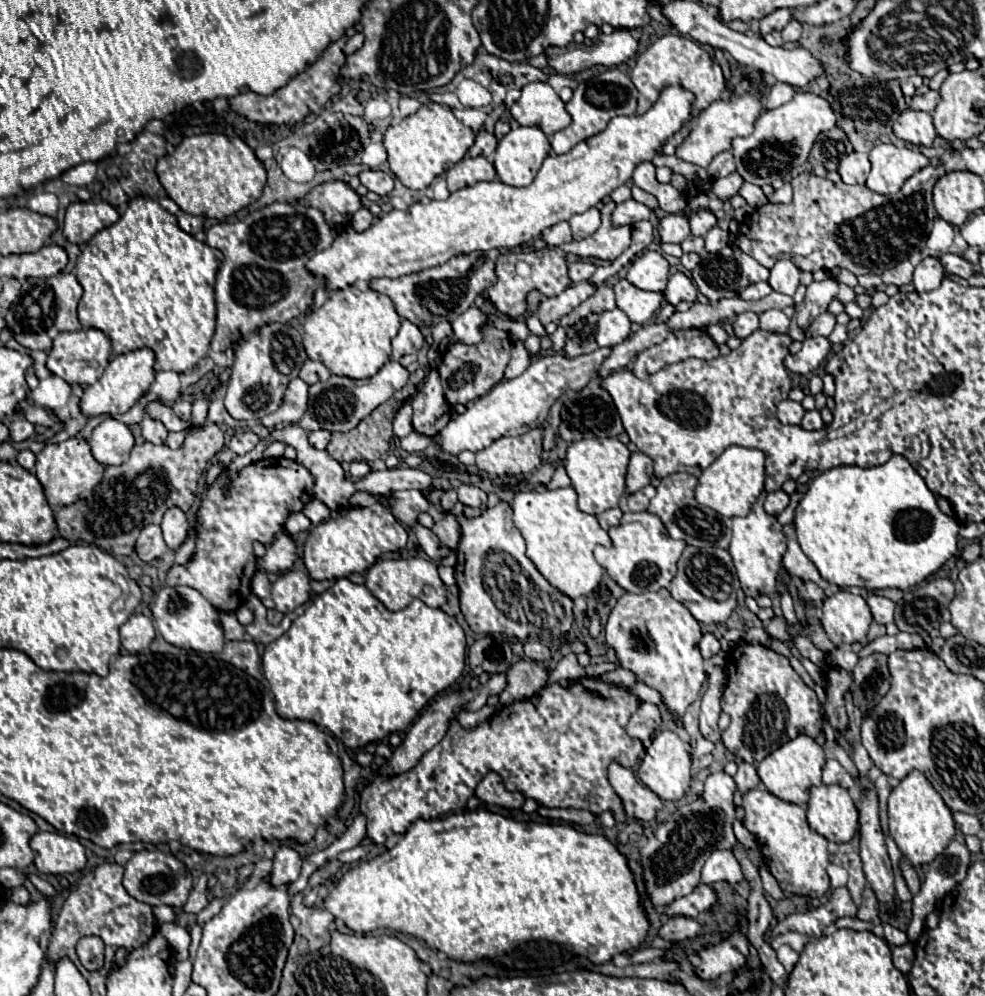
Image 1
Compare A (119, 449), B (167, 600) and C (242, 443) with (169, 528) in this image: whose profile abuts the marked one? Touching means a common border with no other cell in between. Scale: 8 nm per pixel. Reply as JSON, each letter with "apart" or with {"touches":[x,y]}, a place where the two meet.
{"A":"apart","B":"apart","C":"apart"}

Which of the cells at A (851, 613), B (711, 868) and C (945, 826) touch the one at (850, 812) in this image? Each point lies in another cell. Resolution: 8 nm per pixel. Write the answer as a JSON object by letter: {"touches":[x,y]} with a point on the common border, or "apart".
{"A":"apart","B":"apart","C":"apart"}

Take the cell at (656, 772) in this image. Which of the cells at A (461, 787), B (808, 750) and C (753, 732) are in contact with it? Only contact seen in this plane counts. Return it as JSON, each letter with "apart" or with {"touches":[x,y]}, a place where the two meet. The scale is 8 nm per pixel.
{"A":{"touches":[643,754]},"B":"apart","C":"apart"}

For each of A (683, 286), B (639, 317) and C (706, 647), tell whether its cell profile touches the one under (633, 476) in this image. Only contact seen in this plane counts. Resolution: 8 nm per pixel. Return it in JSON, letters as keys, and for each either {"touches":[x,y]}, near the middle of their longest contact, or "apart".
{"A":"apart","B":"apart","C":"apart"}

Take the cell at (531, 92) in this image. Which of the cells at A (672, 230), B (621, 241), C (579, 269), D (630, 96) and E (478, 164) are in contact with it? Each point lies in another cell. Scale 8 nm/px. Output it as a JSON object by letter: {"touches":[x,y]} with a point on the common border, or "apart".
{"A":"apart","B":"apart","C":"apart","D":{"touches":[567,124]},"E":"apart"}

